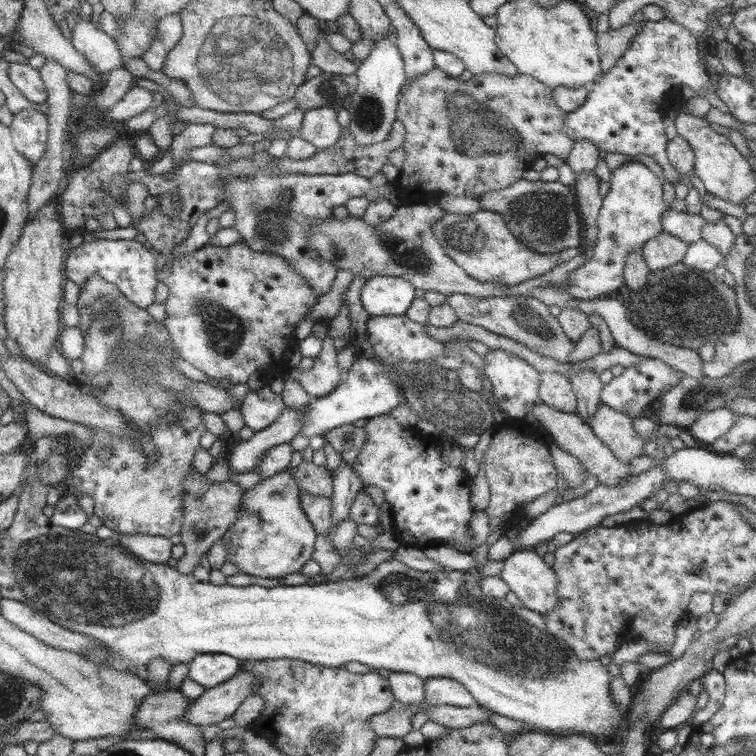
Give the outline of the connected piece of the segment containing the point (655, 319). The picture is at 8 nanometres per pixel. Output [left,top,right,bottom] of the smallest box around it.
[623,263,740,351]

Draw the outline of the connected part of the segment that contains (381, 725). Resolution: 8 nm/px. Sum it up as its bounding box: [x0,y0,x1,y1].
[368,708,412,738]

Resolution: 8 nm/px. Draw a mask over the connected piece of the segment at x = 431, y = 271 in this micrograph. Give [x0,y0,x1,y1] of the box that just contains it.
[311,200,509,297]

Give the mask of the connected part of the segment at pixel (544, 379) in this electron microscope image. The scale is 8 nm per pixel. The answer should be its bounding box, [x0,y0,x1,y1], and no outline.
[538,370,576,413]

